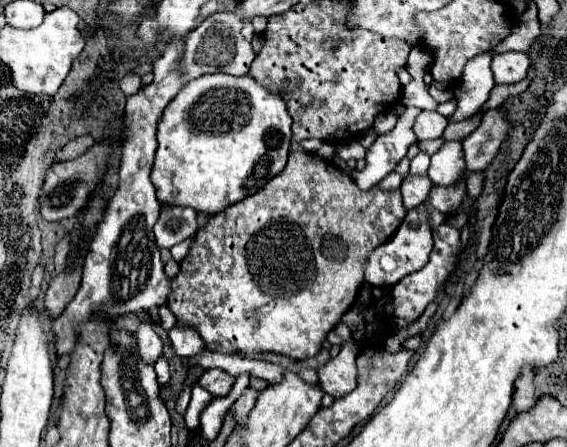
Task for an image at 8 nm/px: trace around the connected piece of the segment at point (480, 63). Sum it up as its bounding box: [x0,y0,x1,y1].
[449,51,495,121]

